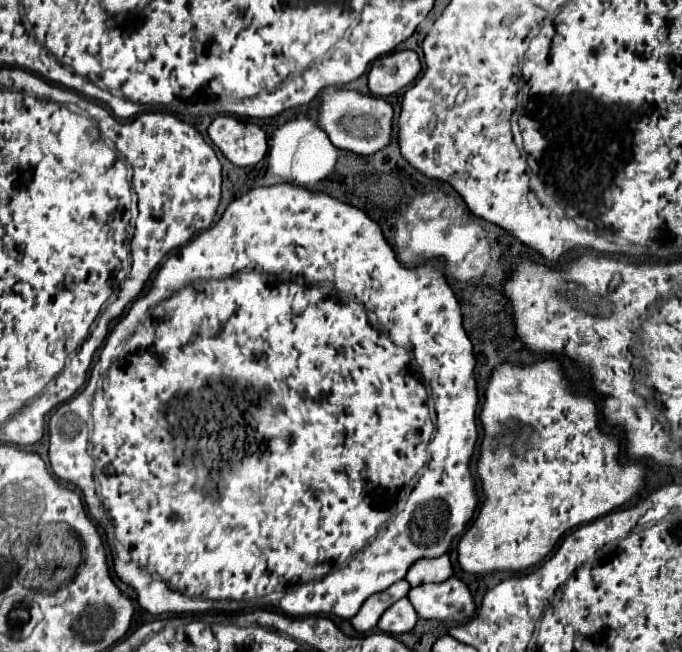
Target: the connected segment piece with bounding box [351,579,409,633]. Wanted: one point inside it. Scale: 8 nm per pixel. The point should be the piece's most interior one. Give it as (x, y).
(371, 610)

